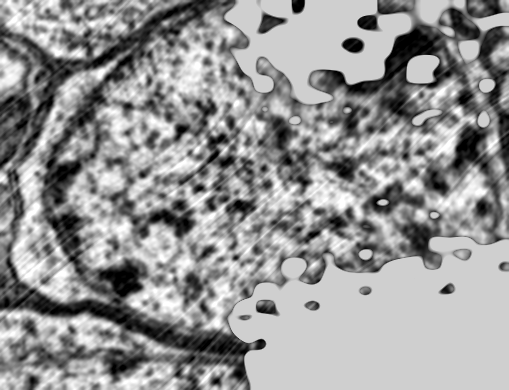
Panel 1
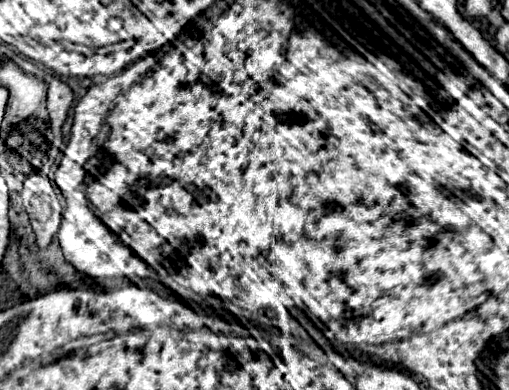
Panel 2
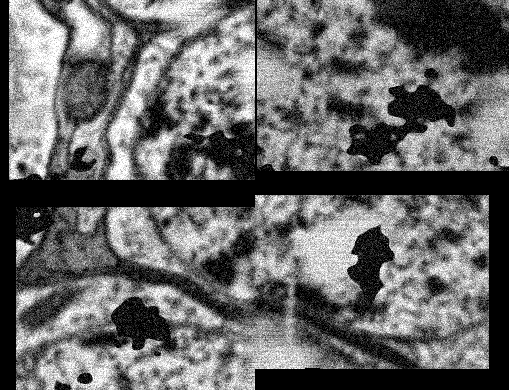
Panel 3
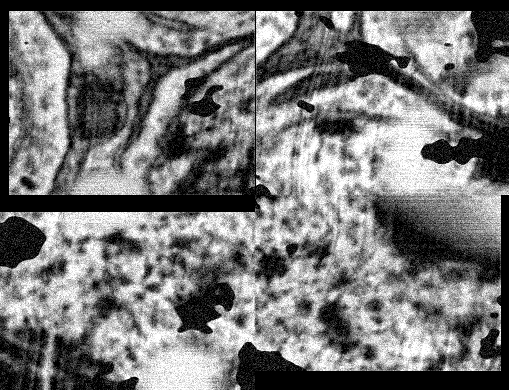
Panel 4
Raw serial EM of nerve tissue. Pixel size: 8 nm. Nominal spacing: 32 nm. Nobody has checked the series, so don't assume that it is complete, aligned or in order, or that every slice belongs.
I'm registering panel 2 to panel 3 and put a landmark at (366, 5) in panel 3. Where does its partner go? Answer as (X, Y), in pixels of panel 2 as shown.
(284, 20)

